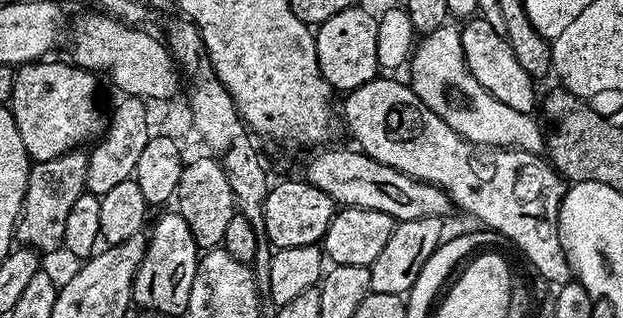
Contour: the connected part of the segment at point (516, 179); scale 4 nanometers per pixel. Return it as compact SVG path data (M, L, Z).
M376 78L365 82L359 88L352 88L346 93L347 96L341 100L341 120L347 123L347 128L351 131L351 136L356 140L358 151L363 152L369 158L373 158L377 162L381 162L385 166L393 166L393 170L401 170L401 174L409 174L414 180L424 180L433 186L437 186L441 190L445 190L447 197L451 199L452 205L456 209L459 208L463 212L468 212L475 220L480 220L484 229L500 232L504 240L515 244L521 251L527 255L527 260L554 286L562 286L572 283L573 273L571 264L567 261L567 254L563 249L563 240L559 237L559 211L563 205L563 199L569 187L568 181L560 172L555 171L555 165L550 159L544 158L538 152L526 152L524 148L494 148L493 146L485 146L484 144L474 144L465 138L461 138L461 134L457 134L457 130L453 130L446 122L441 119L433 110L429 110L429 106L425 106L425 102L421 102L421 98L417 98L417 94L411 89L410 83L399 80L383 80L384 78Z

